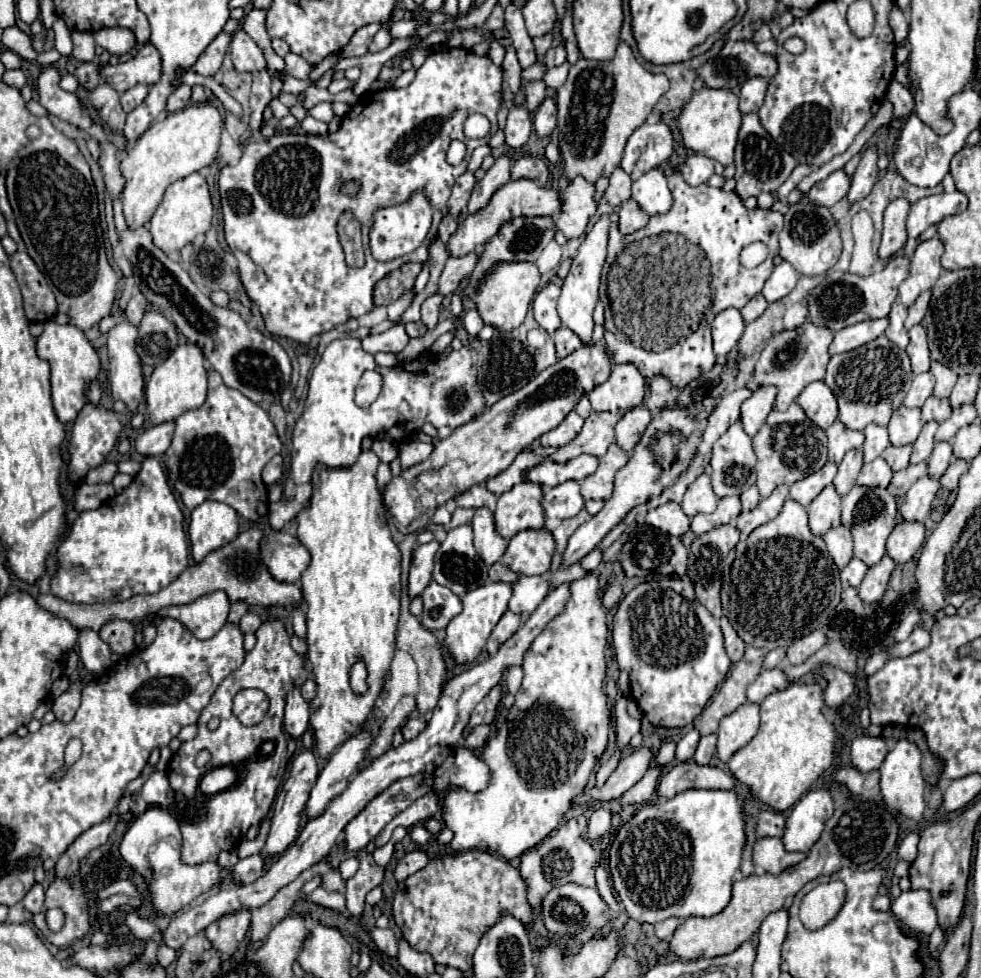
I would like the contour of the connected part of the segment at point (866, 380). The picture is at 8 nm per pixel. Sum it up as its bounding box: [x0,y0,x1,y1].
[825,335,911,429]

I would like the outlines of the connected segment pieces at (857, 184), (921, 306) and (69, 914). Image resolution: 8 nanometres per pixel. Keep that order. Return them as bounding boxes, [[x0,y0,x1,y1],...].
[[847,145,879,203],[905,291,931,329],[33,879,93,947]]

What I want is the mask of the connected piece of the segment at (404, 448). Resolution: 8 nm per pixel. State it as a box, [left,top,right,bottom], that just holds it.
[399,441,433,469]

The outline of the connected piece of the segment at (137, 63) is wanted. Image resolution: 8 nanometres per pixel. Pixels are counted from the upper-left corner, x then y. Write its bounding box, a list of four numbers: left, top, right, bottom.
[101,43,161,93]

